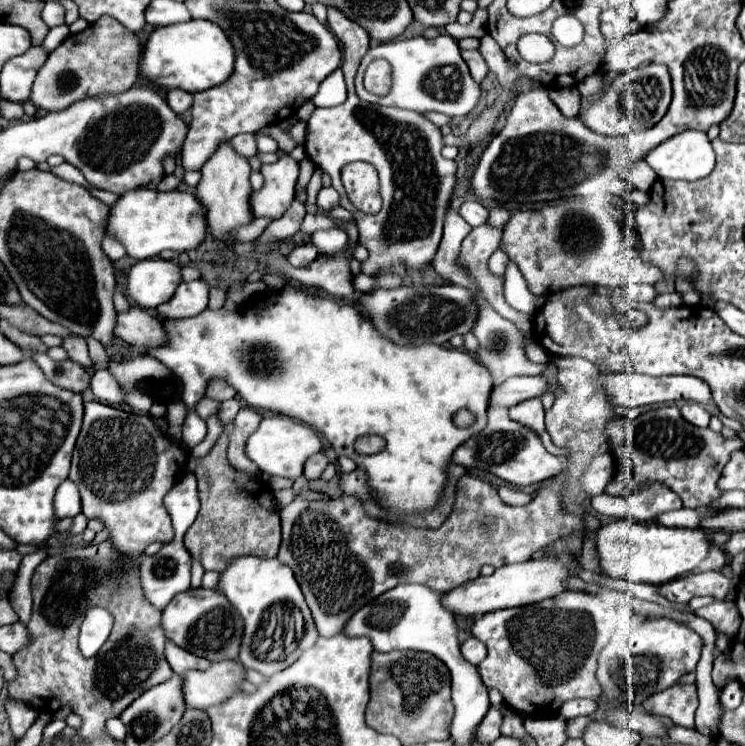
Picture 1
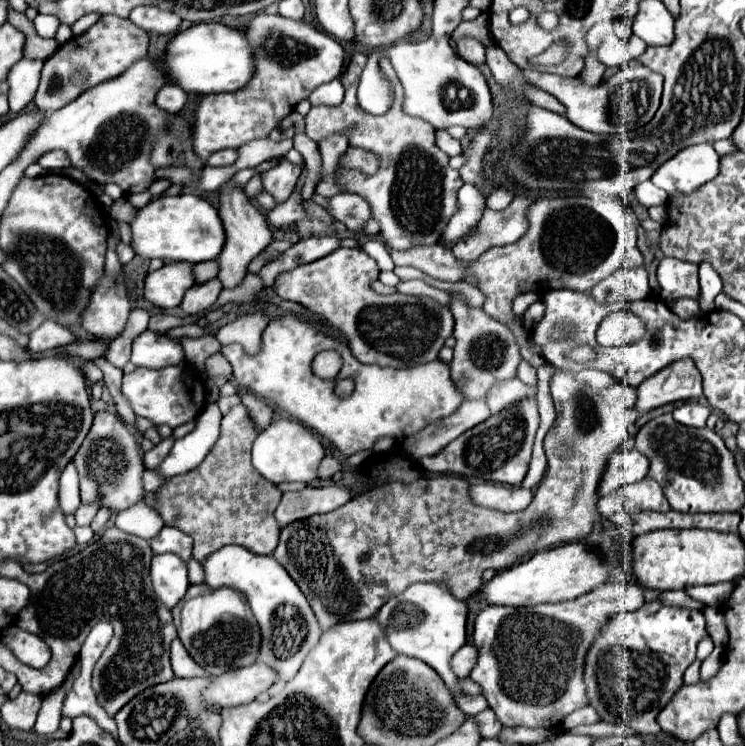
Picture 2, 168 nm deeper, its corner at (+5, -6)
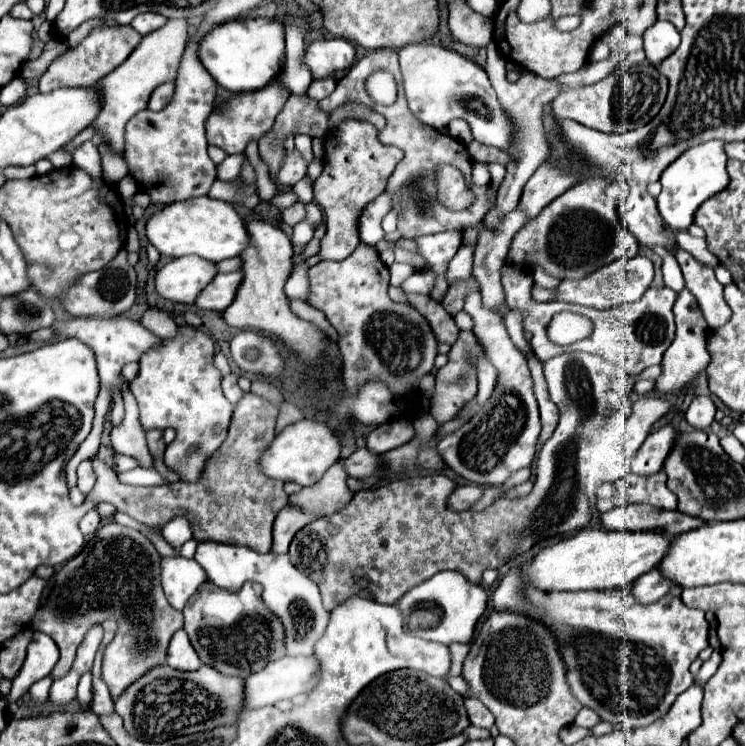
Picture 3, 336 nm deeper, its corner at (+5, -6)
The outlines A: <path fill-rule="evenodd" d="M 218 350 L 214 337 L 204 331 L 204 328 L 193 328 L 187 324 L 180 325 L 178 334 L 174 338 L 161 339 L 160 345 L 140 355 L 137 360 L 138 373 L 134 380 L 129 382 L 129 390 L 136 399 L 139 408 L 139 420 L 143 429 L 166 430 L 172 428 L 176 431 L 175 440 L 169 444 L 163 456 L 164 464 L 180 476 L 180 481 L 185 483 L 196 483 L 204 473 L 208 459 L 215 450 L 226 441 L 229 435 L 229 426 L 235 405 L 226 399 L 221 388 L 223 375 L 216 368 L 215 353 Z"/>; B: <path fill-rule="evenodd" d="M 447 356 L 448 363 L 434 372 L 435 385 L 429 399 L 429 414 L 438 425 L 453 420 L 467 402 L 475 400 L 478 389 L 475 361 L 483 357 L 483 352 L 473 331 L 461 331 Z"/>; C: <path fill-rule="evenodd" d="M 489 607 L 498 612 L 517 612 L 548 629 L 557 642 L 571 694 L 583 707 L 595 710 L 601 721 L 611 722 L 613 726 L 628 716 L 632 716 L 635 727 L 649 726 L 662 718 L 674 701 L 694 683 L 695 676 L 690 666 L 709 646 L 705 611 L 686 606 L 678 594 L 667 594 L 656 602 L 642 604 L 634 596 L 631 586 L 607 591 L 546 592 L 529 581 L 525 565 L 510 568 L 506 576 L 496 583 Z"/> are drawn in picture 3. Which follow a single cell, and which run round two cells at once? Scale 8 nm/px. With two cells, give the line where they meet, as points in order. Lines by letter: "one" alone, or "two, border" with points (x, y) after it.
A: one
B: one
C: one

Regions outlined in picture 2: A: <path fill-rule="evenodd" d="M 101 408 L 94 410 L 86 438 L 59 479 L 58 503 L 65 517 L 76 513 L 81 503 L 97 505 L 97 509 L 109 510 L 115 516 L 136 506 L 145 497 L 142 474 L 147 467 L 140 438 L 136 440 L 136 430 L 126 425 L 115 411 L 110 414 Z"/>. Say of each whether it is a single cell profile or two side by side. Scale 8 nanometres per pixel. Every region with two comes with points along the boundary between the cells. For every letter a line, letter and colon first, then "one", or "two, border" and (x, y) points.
A: two, border (71, 461), (78, 477), (78, 493), (81, 502)

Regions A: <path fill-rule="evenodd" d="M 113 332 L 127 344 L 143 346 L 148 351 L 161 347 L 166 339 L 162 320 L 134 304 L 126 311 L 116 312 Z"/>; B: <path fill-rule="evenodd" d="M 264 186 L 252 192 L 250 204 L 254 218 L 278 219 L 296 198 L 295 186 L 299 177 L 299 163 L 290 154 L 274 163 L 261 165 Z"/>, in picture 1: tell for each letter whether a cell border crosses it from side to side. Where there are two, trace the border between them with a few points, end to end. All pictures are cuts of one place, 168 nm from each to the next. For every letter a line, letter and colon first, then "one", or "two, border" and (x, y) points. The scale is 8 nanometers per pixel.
A: one
B: one

